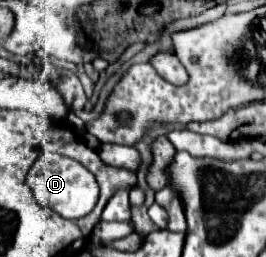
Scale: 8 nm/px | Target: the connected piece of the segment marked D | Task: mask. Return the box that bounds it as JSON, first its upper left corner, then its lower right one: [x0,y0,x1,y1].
[26,154,98,218]

